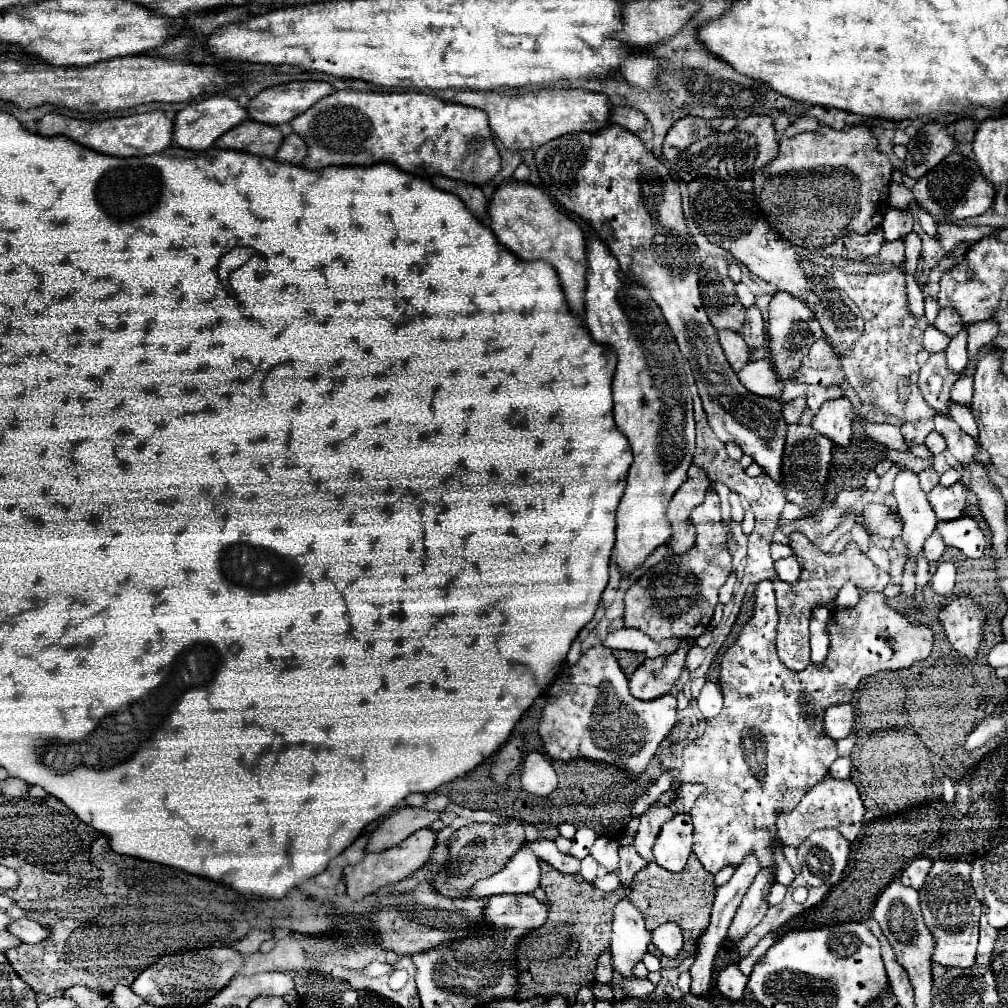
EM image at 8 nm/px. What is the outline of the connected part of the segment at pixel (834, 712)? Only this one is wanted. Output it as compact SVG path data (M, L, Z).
M850 703L832 705L824 711L824 731L830 739L844 739L854 729L854 707Z

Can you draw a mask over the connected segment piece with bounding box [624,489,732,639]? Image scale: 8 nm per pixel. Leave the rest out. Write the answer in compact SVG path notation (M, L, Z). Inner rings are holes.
M712 489L704 503L694 507L690 523L696 527L694 547L684 555L670 555L638 577L624 595L624 625L640 629L650 639L696 639L712 621L718 603L718 589L732 571L732 557L726 549L726 527L720 517L720 499Z

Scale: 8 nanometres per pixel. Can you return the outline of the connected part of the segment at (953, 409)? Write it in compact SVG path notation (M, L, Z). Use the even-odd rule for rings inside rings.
M950 399L950 417L956 419L956 423L958 423L968 435L972 435L972 437L978 435L974 415L972 415L972 411L970 411L968 407L960 407L958 403L954 403L954 401Z

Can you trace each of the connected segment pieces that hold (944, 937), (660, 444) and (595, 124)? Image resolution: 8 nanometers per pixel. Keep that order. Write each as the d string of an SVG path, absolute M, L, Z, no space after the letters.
M948 859L934 861L924 887L920 889L920 907L924 921L936 939L936 951L932 955L934 963L944 967L972 967L976 961L978 919L982 909L970 883L970 863Z
M592 237L588 241L588 273L586 273L586 327L592 335L592 339L596 343L602 343L602 345L608 345L614 349L616 357L618 357L618 367L616 367L616 373L614 373L614 385L612 385L612 391L614 391L614 419L616 419L616 427L622 435L626 435L626 439L630 441L630 447L632 447L632 453L634 453L634 461L632 461L632 467L628 471L628 485L626 485L626 491L620 499L620 505L618 505L618 511L616 511L616 547L614 547L614 555L616 555L616 561L620 565L620 569L624 573L630 573L636 565L640 565L658 545L664 545L670 535L672 535L672 529L670 529L670 523L666 519L666 509L668 509L668 503L670 503L670 497L676 493L676 489L686 481L686 471L688 467L692 465L692 455L694 455L694 417L692 417L692 395L690 395L690 389L688 389L688 383L686 383L686 375L684 375L684 357L676 345L676 337L672 335L672 329L668 327L662 311L658 309L658 305L650 299L648 291L642 291L642 285L638 285L636 281L628 281L624 279L620 267L618 267L618 261L608 253L608 247Z
M544 89L538 93L502 93L502 91L488 91L488 93L474 93L474 91L460 91L454 95L456 103L478 107L488 113L490 127L494 135L514 151L520 149L538 149L540 145L566 135L566 133L596 133L610 125L612 105L604 93L592 93L584 89Z

